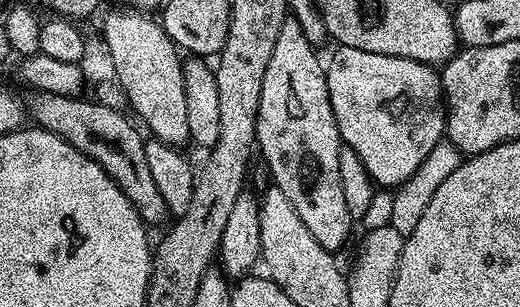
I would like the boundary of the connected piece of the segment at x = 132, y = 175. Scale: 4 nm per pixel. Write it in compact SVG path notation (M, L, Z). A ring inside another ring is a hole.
M36 92L34 96L35 102L32 105L30 102L29 105L29 117L30 120L31 117L35 120L32 122L38 128L65 139L70 145L77 147L77 151L96 161L131 200L144 225L154 227L163 220L168 220L165 199L161 199L161 191L157 191L157 182L149 171L149 162L145 160L144 134L135 130L136 122L124 110L105 107L94 99L86 101L86 96L83 95L66 97Z

